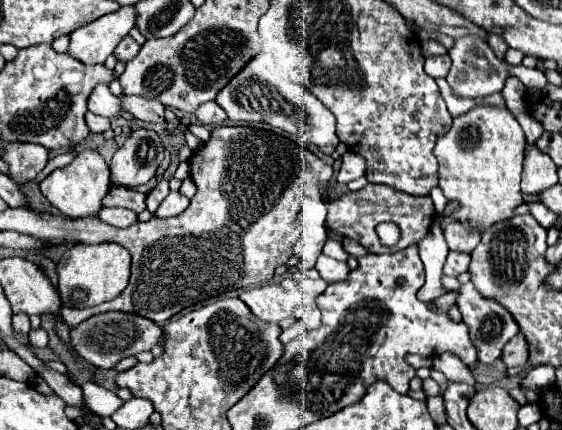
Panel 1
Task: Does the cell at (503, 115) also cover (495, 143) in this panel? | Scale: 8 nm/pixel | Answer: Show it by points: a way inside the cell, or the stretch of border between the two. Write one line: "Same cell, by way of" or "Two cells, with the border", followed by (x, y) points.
Same cell, by way of (495, 139)

